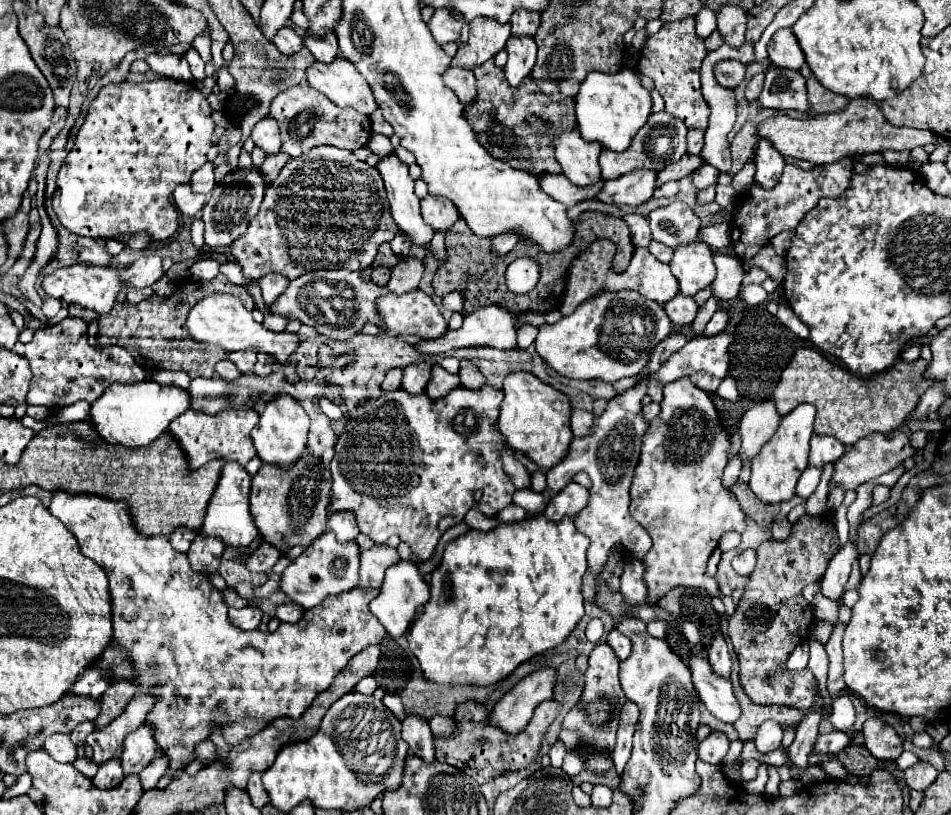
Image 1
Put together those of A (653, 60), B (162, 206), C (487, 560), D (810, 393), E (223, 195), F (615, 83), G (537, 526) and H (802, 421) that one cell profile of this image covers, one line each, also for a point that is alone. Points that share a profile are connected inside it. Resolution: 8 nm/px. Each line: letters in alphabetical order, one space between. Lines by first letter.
A
B
C G
D
E
F
H

